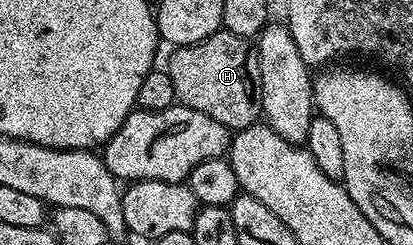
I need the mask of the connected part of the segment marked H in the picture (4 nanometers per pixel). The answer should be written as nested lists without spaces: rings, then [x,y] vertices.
[[[221,29],[196,44],[177,47],[173,53],[168,69],[175,99],[181,105],[212,116],[231,132],[253,126],[263,117],[259,55],[251,39]]]

